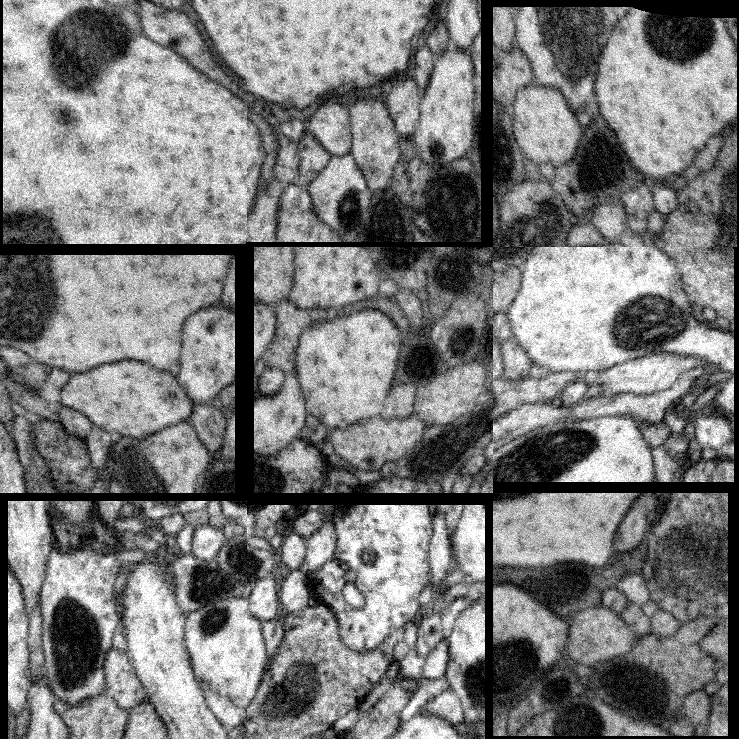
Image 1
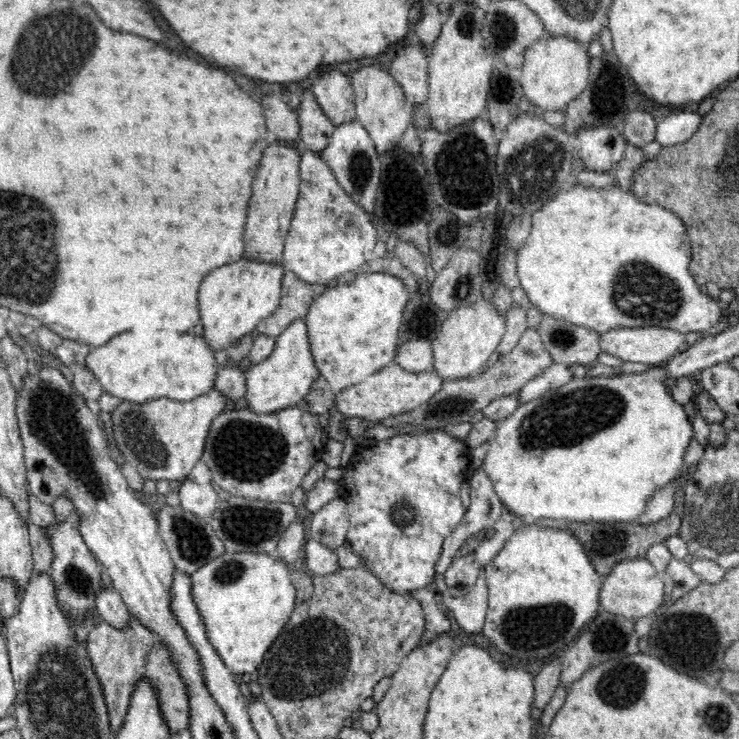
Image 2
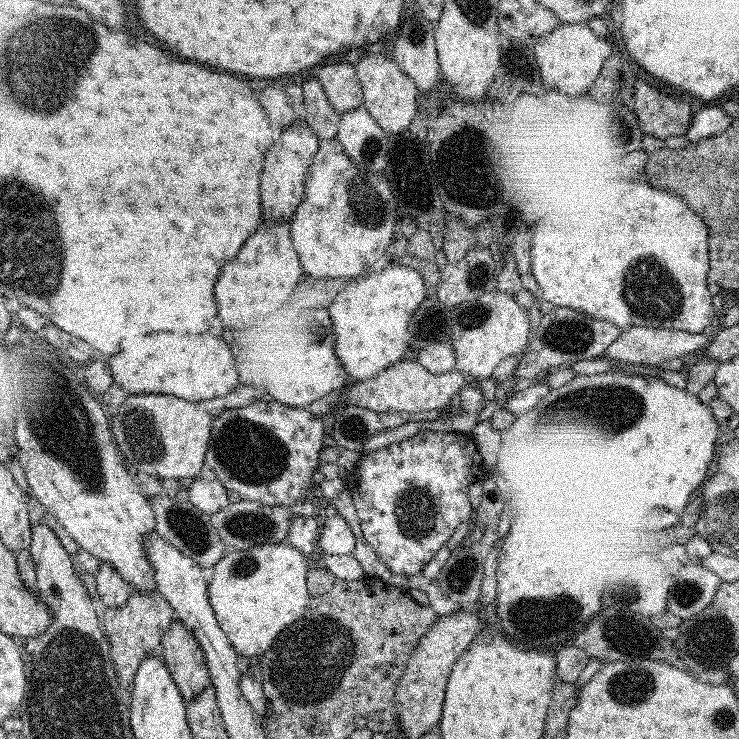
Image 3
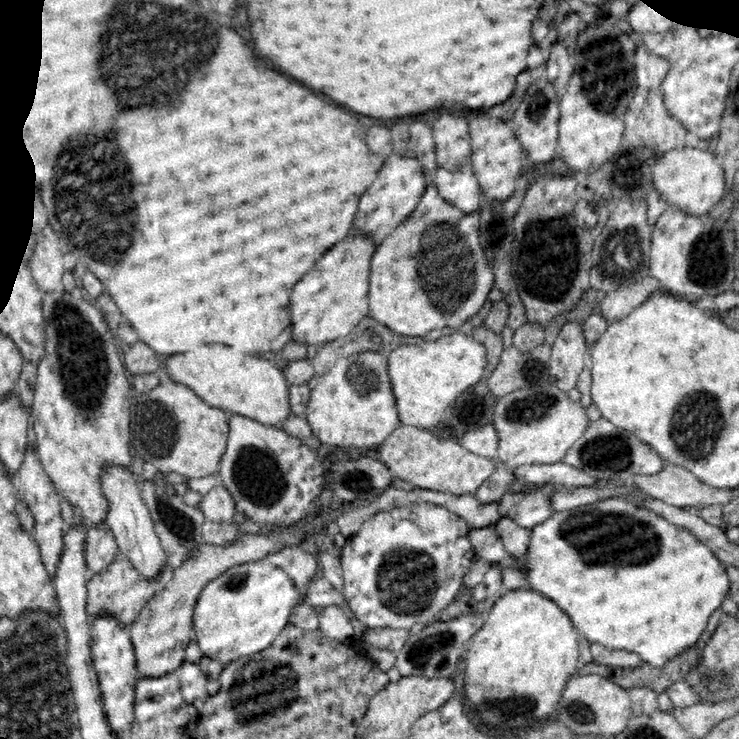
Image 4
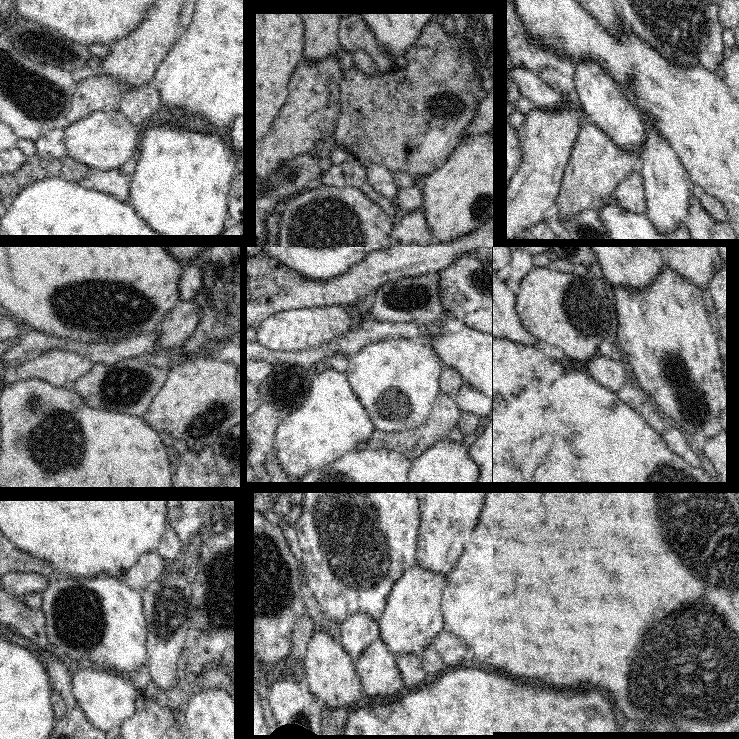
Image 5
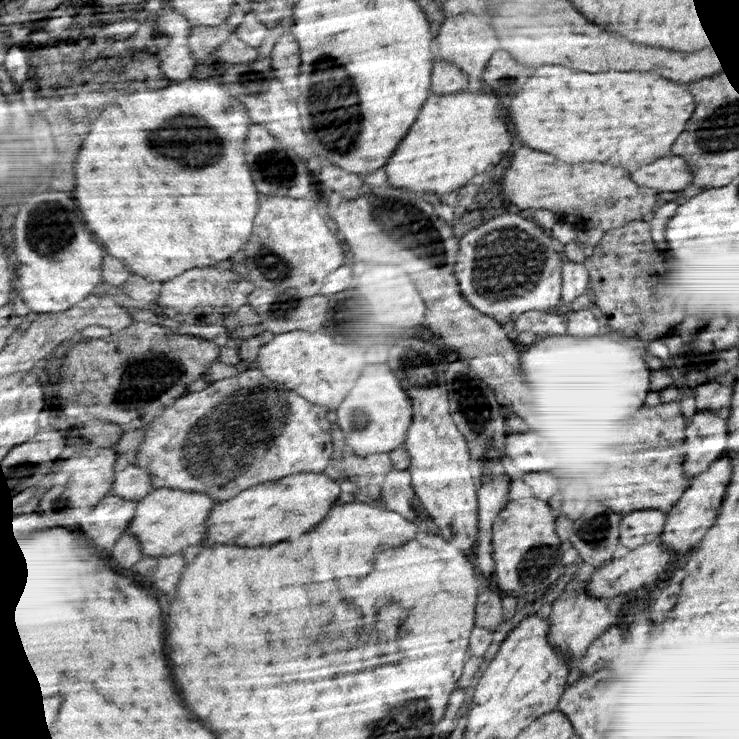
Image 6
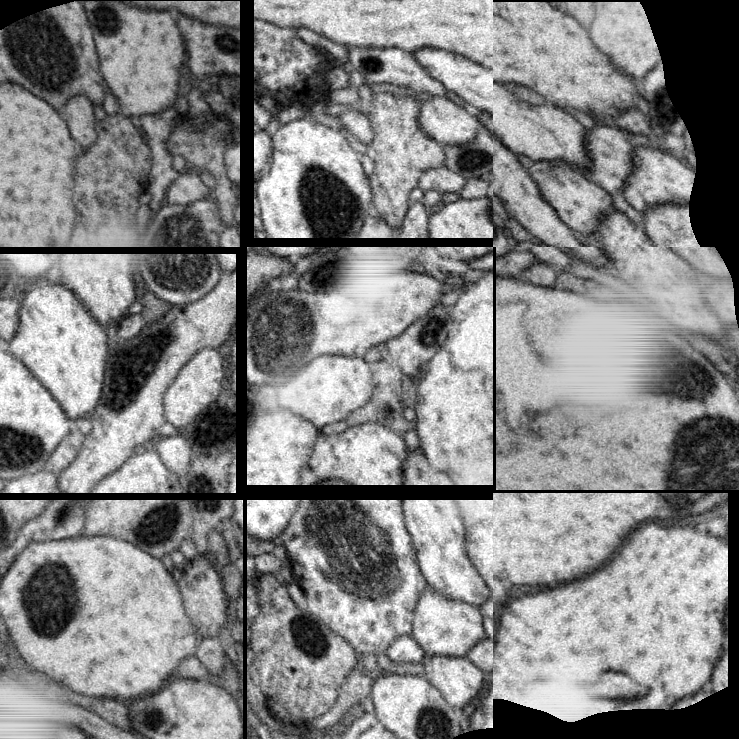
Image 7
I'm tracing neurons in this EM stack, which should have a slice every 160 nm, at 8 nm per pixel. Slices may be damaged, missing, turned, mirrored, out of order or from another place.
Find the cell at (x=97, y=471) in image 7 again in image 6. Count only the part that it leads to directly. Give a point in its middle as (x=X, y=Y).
(x=378, y=224)

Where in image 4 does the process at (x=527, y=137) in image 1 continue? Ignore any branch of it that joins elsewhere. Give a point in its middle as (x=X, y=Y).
(x=691, y=180)

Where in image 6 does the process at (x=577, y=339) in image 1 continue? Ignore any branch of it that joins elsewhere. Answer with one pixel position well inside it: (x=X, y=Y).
(x=163, y=188)

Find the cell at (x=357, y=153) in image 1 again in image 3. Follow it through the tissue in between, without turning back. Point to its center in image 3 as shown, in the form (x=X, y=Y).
(x=389, y=94)

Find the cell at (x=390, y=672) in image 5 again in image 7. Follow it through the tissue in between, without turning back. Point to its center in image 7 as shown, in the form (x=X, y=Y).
(x=458, y=680)

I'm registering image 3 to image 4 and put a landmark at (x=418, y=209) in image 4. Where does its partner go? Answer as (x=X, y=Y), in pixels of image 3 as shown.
(x=333, y=151)

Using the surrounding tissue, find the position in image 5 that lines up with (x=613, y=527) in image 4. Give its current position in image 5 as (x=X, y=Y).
(x=127, y=315)

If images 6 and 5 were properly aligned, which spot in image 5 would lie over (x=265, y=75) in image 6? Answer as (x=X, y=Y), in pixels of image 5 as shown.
(x=15, y=352)

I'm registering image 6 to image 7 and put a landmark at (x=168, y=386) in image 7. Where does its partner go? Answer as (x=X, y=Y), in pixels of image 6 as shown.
(x=390, y=254)

